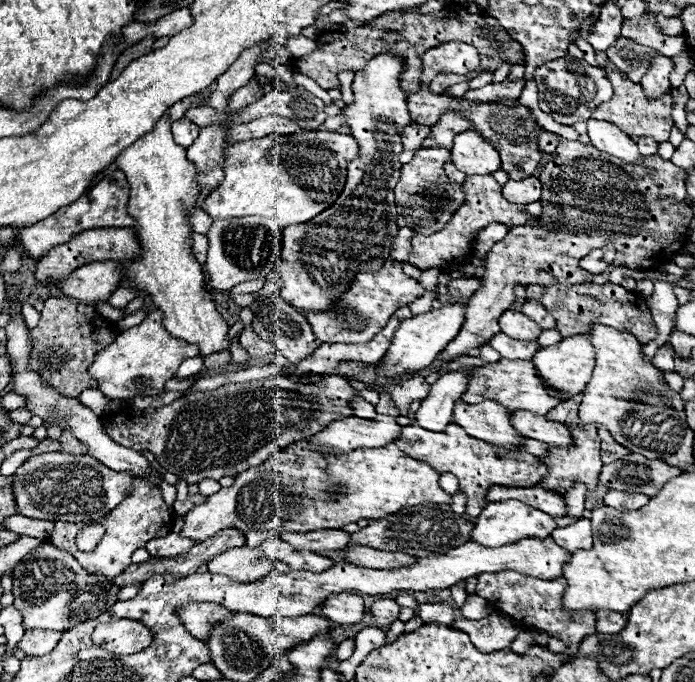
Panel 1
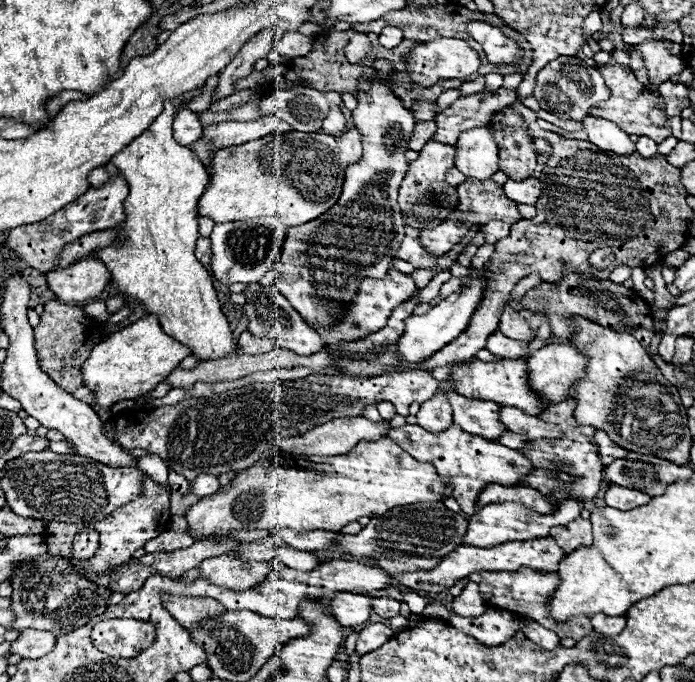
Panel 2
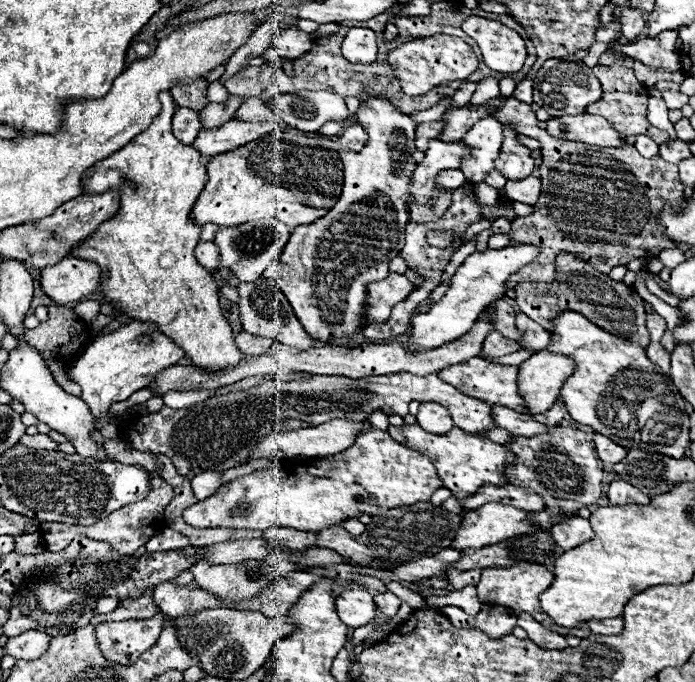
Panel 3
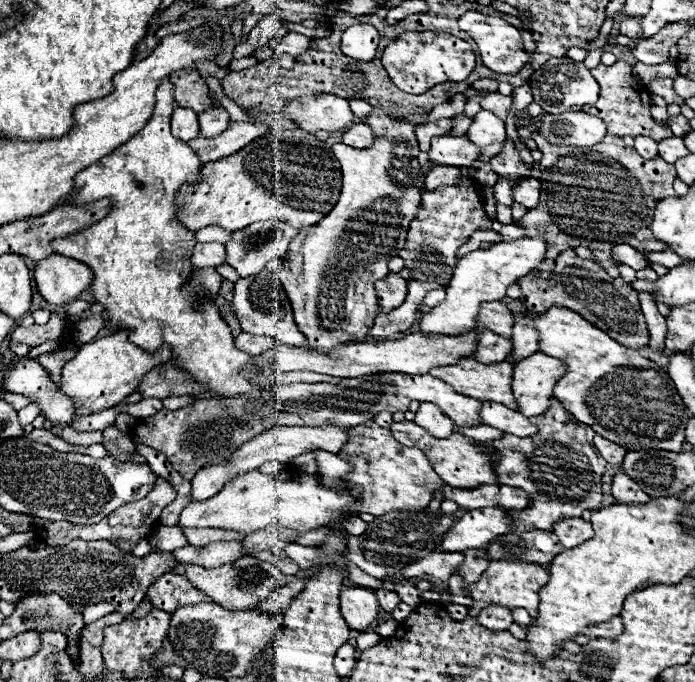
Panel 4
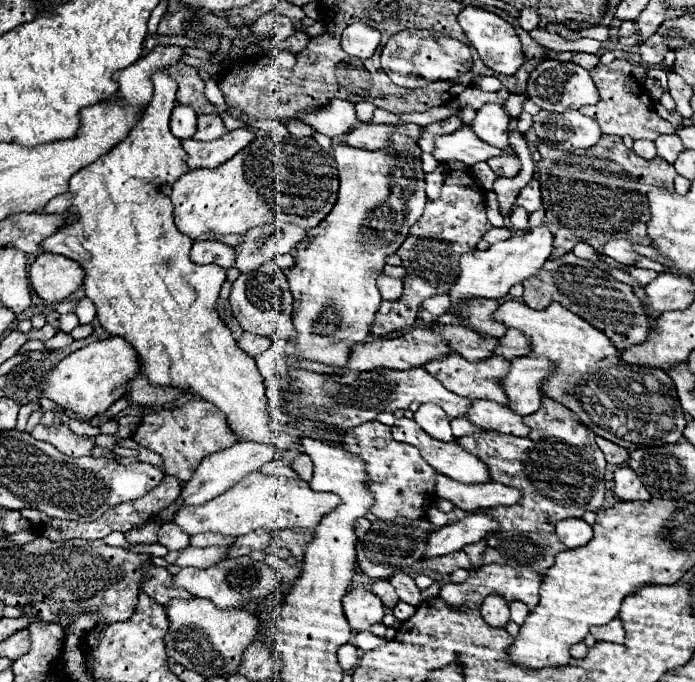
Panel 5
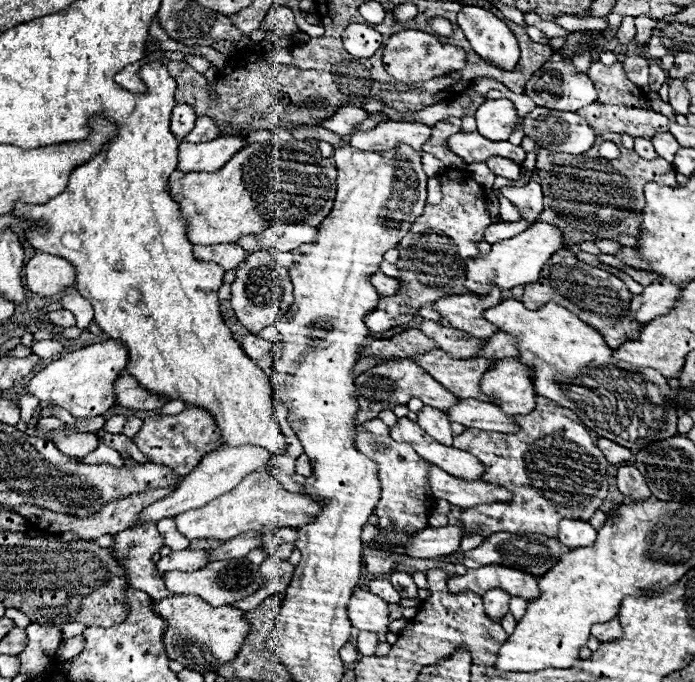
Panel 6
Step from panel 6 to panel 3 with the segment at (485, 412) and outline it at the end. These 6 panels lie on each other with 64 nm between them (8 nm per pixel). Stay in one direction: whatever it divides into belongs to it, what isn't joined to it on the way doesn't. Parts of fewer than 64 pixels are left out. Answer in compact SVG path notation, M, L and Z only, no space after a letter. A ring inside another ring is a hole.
M492 406L490 416L498 428L504 428L514 436L528 436L530 438L530 436L538 436L538 434L546 432L546 426L536 422L530 414L514 412L506 406Z

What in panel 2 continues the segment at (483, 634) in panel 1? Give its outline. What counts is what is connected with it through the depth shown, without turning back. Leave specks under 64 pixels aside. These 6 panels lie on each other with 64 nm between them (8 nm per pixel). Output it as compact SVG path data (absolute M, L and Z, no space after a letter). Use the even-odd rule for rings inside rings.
M486 608L486 612L478 618L464 618L456 612L450 612L448 622L458 630L464 630L466 634L472 634L476 640L488 646L502 644L520 630L520 618L500 608Z

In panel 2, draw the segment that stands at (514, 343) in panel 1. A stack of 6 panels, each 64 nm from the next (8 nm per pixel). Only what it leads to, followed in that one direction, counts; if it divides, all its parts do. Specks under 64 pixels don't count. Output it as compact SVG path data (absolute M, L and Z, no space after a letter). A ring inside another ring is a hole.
M494 332L486 342L486 348L498 358L520 358L520 356L524 356L526 346L528 346L528 342L510 340L500 332Z

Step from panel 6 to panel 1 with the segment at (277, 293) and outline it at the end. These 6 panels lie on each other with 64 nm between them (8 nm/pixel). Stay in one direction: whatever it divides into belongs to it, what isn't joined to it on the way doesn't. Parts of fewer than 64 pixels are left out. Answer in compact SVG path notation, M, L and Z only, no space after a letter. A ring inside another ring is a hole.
M256 294L256 300L250 304L252 312L254 312L254 320L252 320L252 328L254 332L262 338L268 340L272 344L276 344L276 348L292 362L298 364L300 360L308 358L322 342L314 336L312 326L306 322L306 318L288 302L284 302L284 298L280 294L272 294L268 298L262 298L260 294Z

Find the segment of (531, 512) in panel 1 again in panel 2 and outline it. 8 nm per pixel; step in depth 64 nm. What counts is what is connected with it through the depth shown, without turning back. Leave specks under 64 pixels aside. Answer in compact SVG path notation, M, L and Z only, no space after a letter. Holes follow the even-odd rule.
M566 500L554 514L544 514L542 516L542 514L538 514L534 510L528 510L526 506L516 504L516 502L492 502L492 506L482 506L476 514L470 516L468 530L462 538L462 544L488 548L488 546L498 546L498 544L512 542L512 540L532 540L532 538L548 536L548 530L552 526L560 526L560 524L566 524L566 522L574 520L576 516L580 516L582 508L584 508L582 502Z

